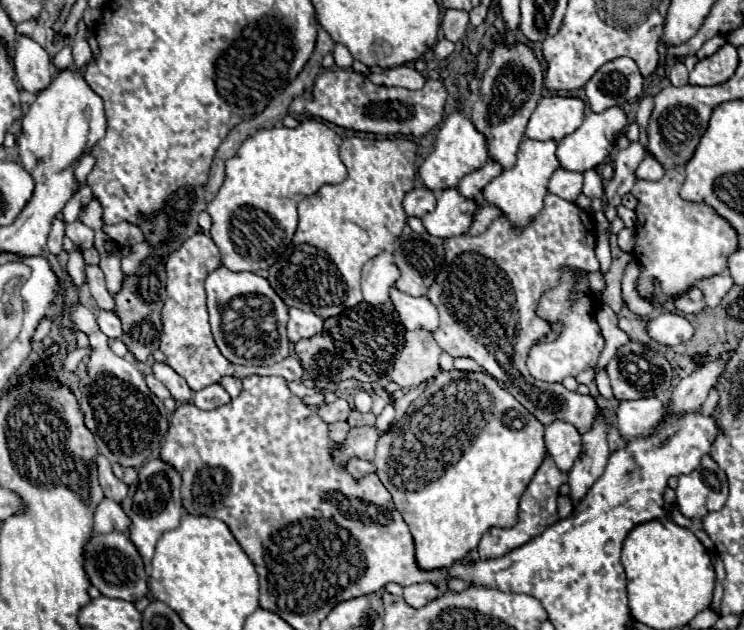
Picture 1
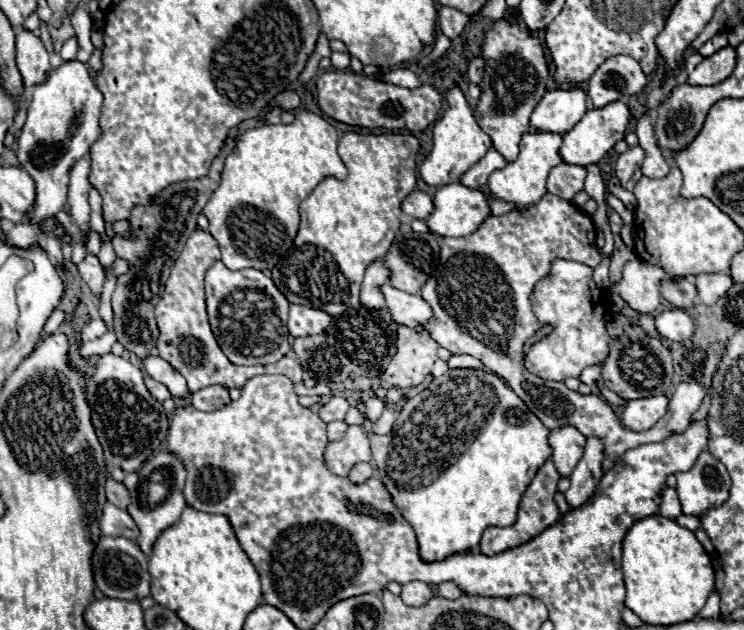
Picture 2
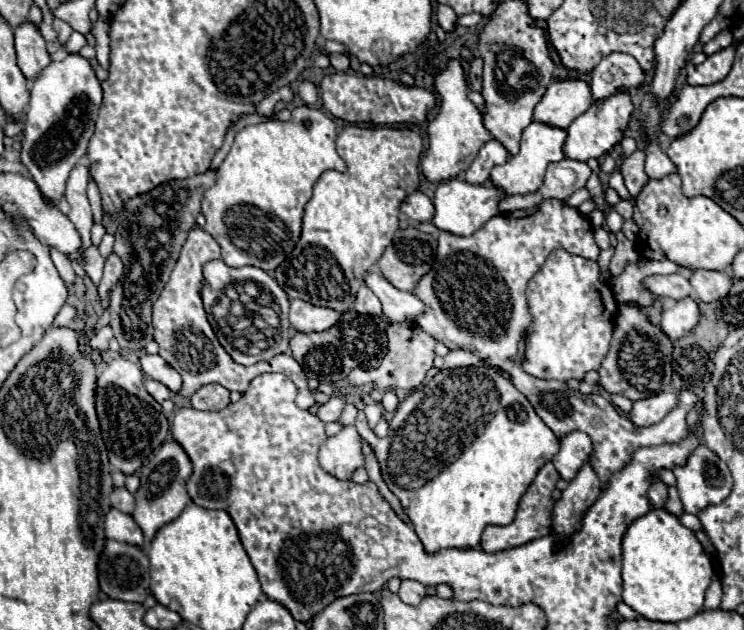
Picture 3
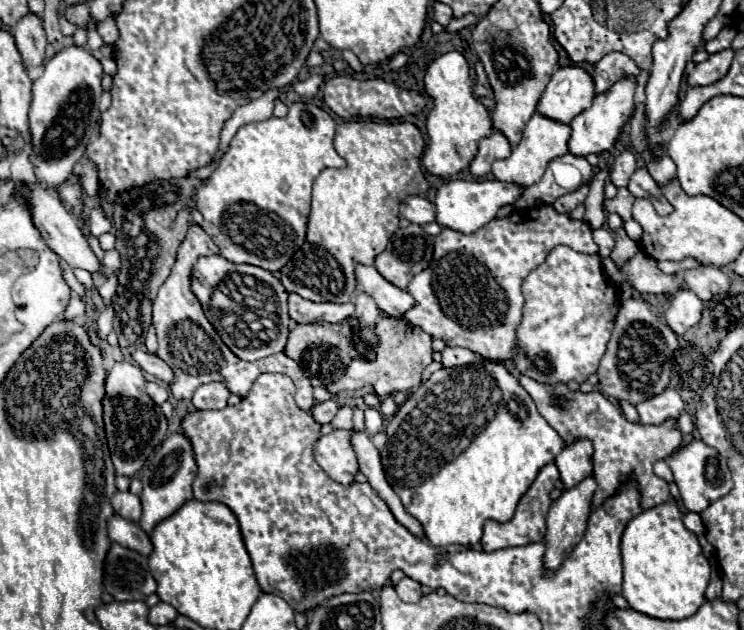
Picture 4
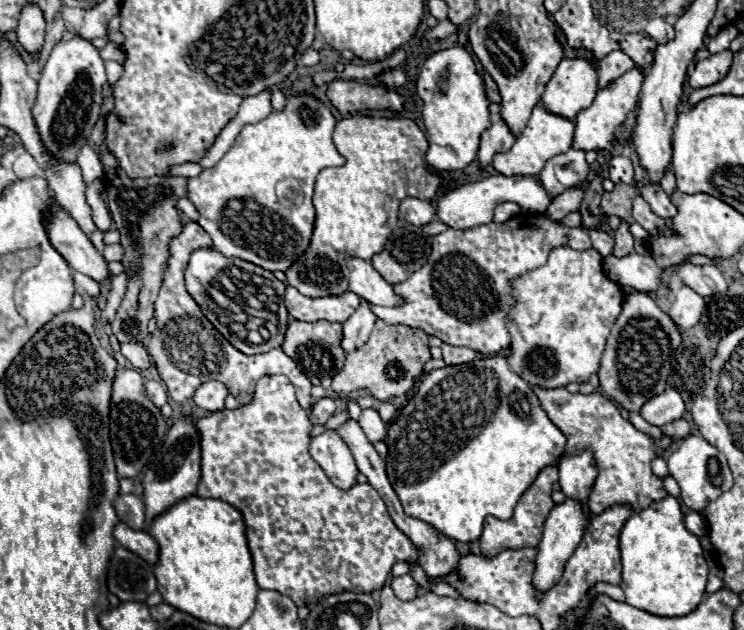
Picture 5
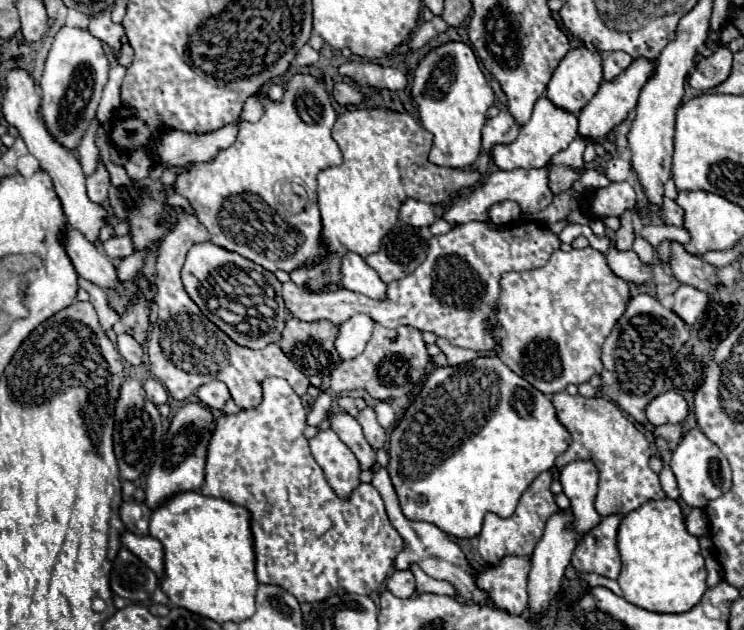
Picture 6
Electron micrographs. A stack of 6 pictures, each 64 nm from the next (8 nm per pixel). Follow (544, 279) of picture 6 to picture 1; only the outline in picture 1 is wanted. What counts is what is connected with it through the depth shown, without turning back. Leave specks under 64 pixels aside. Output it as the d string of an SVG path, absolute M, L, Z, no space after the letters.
M564 270L564 276L552 292L546 292L538 304L538 314L550 322L564 324L562 334L554 342L538 344L528 354L528 372L542 382L562 382L566 376L576 376L582 370L594 368L598 364L600 352L604 348L604 338L600 336L600 328L594 322L594 306L590 296L582 296L576 302L570 302L570 288L572 288L572 272Z

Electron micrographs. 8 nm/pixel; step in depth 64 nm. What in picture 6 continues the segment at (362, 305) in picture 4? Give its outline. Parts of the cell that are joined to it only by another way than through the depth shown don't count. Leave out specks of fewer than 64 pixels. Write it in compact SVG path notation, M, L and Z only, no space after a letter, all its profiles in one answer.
M356 314L348 318L344 324L340 324L340 332L334 344L342 360L350 360L352 356L358 356L366 348L372 336L372 326L374 320L366 314Z

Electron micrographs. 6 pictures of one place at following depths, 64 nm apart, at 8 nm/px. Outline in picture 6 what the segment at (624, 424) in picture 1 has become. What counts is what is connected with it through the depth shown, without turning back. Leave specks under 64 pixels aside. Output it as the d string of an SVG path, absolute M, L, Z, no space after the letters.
M670 390L670 392L664 392L660 396L656 396L648 408L646 408L646 418L650 424L654 426L662 426L662 424L668 424L668 422L682 422L684 418L688 416L688 404L686 400Z

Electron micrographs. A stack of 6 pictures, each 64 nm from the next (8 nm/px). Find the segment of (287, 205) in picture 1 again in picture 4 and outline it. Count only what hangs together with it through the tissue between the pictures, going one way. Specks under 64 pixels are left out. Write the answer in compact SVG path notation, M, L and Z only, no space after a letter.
M292 104L286 118L270 118L242 126L230 142L220 166L208 182L196 188L196 208L204 216L202 228L220 248L220 256L234 264L252 264L268 272L280 270L300 248L306 236L306 220L312 196L312 182L324 168L344 168L346 162L334 150L336 122L328 112L314 104Z

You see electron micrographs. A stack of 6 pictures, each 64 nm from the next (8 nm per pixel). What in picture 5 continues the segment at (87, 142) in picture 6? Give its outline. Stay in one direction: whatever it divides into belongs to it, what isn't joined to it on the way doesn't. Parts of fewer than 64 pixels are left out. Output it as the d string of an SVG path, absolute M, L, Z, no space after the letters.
M86 144L86 146L82 148L82 152L78 154L76 164L82 168L82 176L84 176L84 182L86 182L86 184L92 184L96 178L100 178L100 176L104 174L102 162L100 162L100 158L96 156L92 144Z

